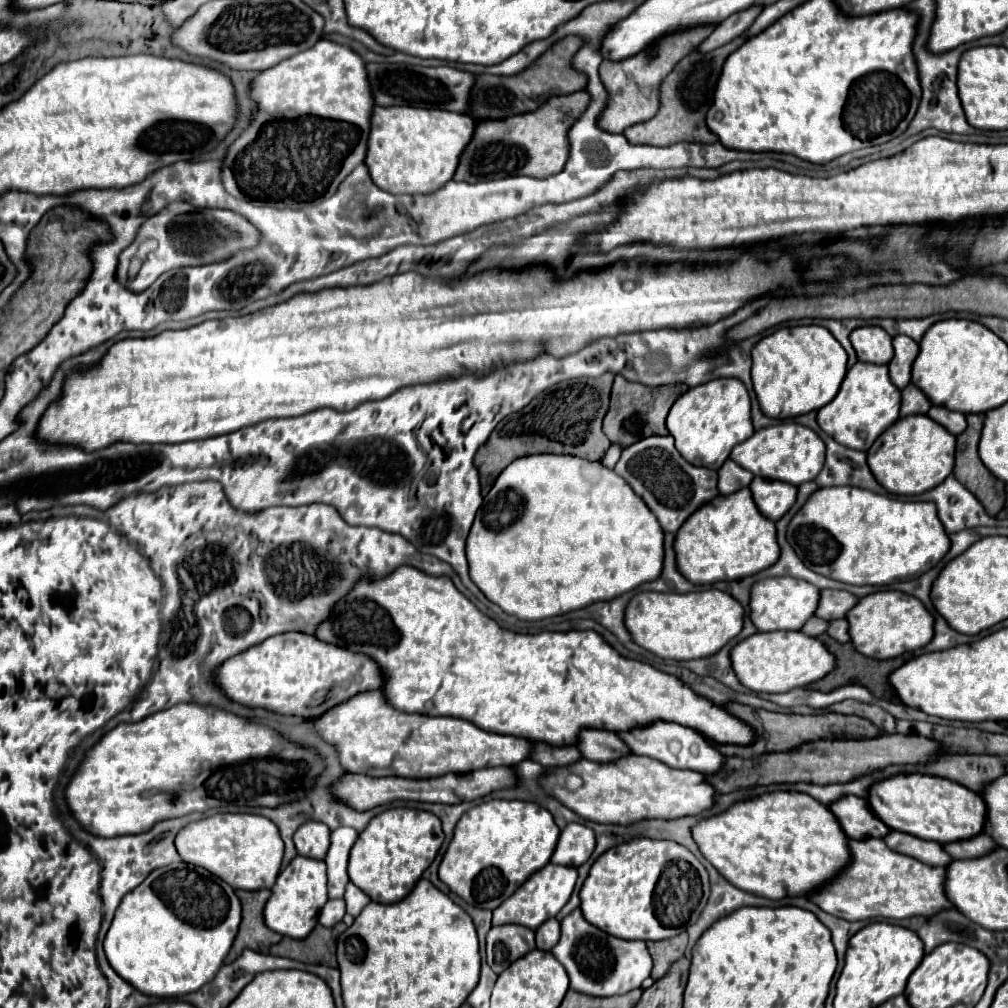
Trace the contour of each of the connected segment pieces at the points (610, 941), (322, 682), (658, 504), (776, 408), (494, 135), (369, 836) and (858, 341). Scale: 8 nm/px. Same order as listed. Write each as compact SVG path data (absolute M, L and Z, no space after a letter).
M580 910L568 914L562 922L562 938L554 946L552 954L566 968L570 976L570 988L588 996L616 996L640 988L642 980L650 976L652 958L648 954L646 942L614 938L590 922L584 920Z
M286 632L264 640L226 660L218 668L216 678L226 696L234 702L300 718L320 718L324 710L338 706L338 702L384 686L384 676L376 660L366 654L342 650L304 632Z
M650 436L642 442L636 442L634 446L624 448L614 472L622 476L646 502L664 532L676 532L694 510L718 496L716 470L694 466L684 460L682 454L678 454L678 450L674 448L672 436Z
M818 324L778 328L752 348L752 384L760 408L770 418L796 418L826 406L846 376L846 352L836 338Z
M582 90L568 96L550 98L550 102L540 106L536 112L516 114L514 118L504 120L478 122L472 142L460 156L454 180L474 184L508 176L546 178L562 172L570 150L568 130L582 116L582 112L586 112L590 100L592 96L586 90Z
M390 808L374 816L352 846L348 862L350 882L364 890L370 900L382 904L398 902L414 888L422 872L434 862L442 842L444 832L438 816L432 812L414 808Z
M862 326L852 330L850 342L860 362L888 364L894 354L892 338L886 334L886 330L878 326Z

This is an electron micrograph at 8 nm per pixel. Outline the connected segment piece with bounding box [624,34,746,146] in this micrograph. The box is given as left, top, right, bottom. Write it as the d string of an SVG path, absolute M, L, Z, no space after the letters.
M746 34L734 38L726 46L720 46L712 52L692 52L686 58L682 58L676 68L668 74L666 82L660 86L660 110L658 114L642 124L630 126L624 130L624 136L632 144L652 144L652 146L668 146L678 142L716 142L718 136L710 132L706 126L706 112L712 104L712 94L716 88L716 82L720 78L722 66L726 58L732 54L732 50L740 48L746 42Z

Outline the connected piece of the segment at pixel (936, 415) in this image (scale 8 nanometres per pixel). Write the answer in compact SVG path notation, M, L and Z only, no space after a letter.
M932 406L928 410L928 416L934 418L938 424L942 424L952 434L960 434L966 430L966 416L954 412L954 410L946 410L944 406Z

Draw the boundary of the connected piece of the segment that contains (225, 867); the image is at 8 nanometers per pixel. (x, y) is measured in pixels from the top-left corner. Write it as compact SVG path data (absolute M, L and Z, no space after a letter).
M216 814L198 822L192 822L190 826L182 828L176 836L176 850L182 856L184 862L198 864L230 886L234 890L262 890L262 888L272 888L276 882L276 876L280 872L280 862L284 854L284 842L278 834L278 826L274 826L268 818L258 816L258 814Z

